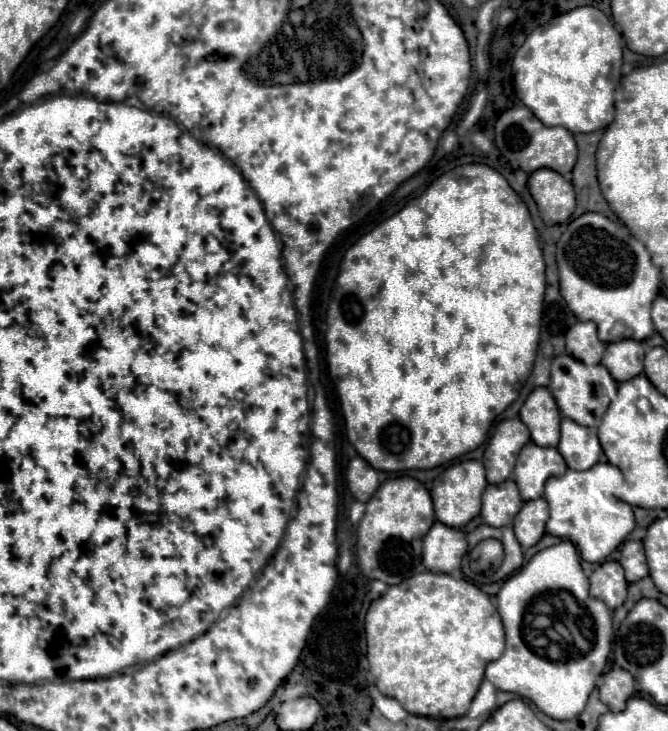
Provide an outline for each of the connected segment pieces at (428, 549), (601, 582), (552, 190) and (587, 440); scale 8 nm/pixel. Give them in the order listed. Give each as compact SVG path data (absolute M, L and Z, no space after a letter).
M434 522L428 534L424 536L424 554L422 562L430 572L450 574L460 568L462 556L468 552L466 534L446 524Z
M608 560L600 564L590 576L590 596L602 600L612 610L624 604L626 588L628 588L628 582L618 562Z
M548 168L530 174L528 188L546 224L566 224L574 212L574 188L564 176Z
M562 418L562 436L558 452L564 456L568 468L588 470L600 460L602 448L592 428L584 428L574 420Z

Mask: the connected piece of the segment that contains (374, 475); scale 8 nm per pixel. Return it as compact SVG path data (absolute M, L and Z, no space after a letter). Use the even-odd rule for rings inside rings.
M356 456L348 462L346 482L348 482L348 488L354 494L354 498L360 502L368 502L372 498L372 494L376 492L376 488L380 486L378 472L360 456Z

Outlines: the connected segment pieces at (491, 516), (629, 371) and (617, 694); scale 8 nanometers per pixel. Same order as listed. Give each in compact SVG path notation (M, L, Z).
M506 480L502 484L486 486L482 494L480 516L488 526L510 526L520 508L522 508L522 498L518 494L516 482Z
M618 340L606 346L602 364L616 382L626 382L642 374L646 346L638 340Z
M614 668L600 678L598 690L600 690L600 700L608 704L612 712L620 712L626 708L628 698L634 696L636 686L630 672Z

